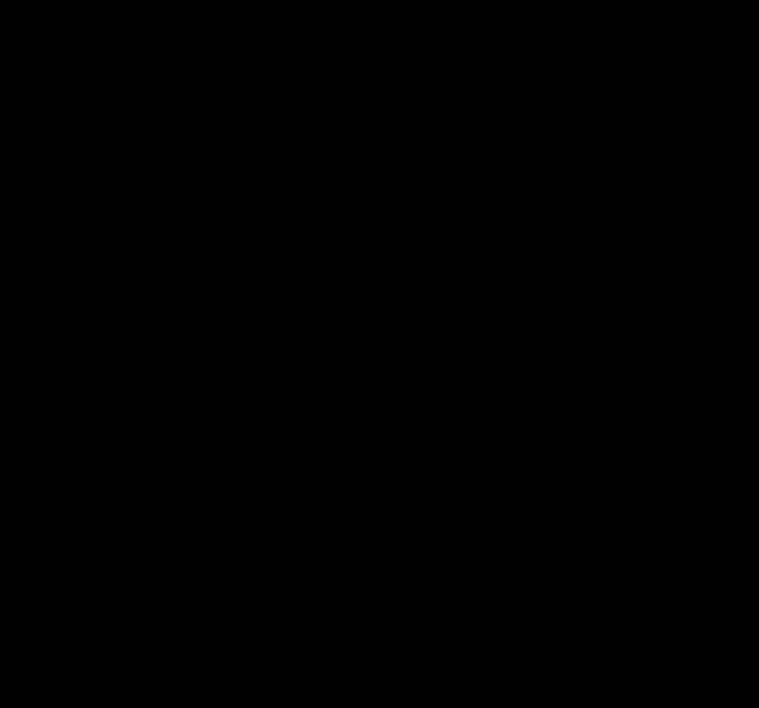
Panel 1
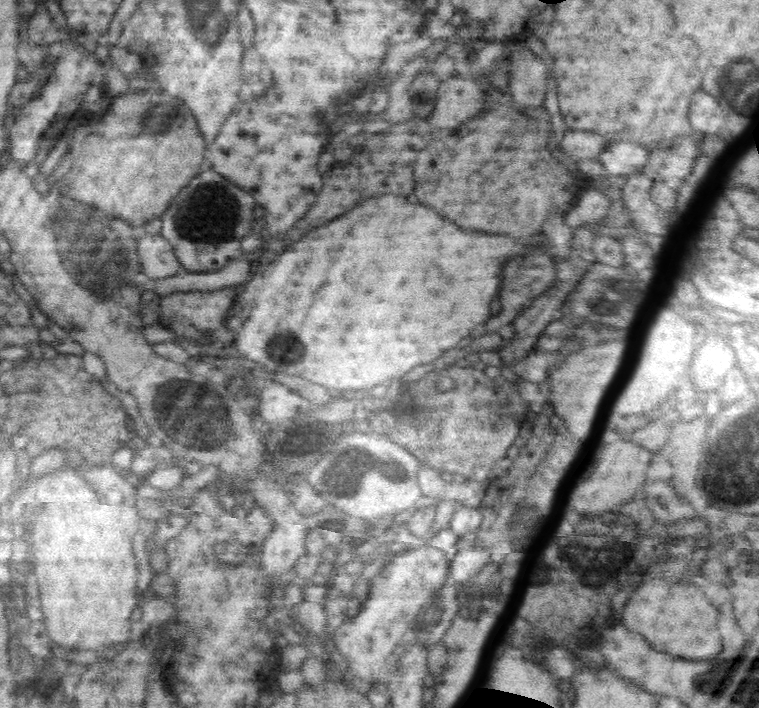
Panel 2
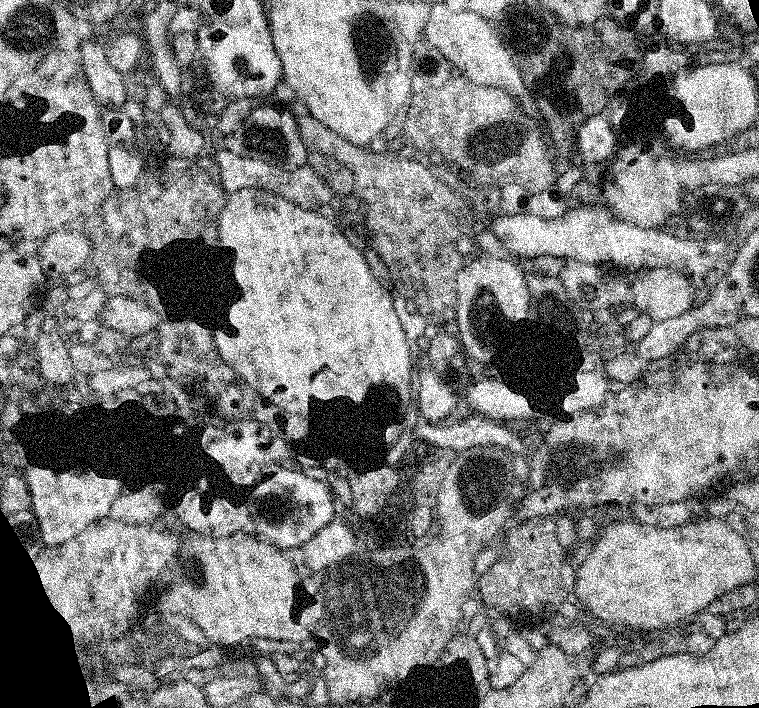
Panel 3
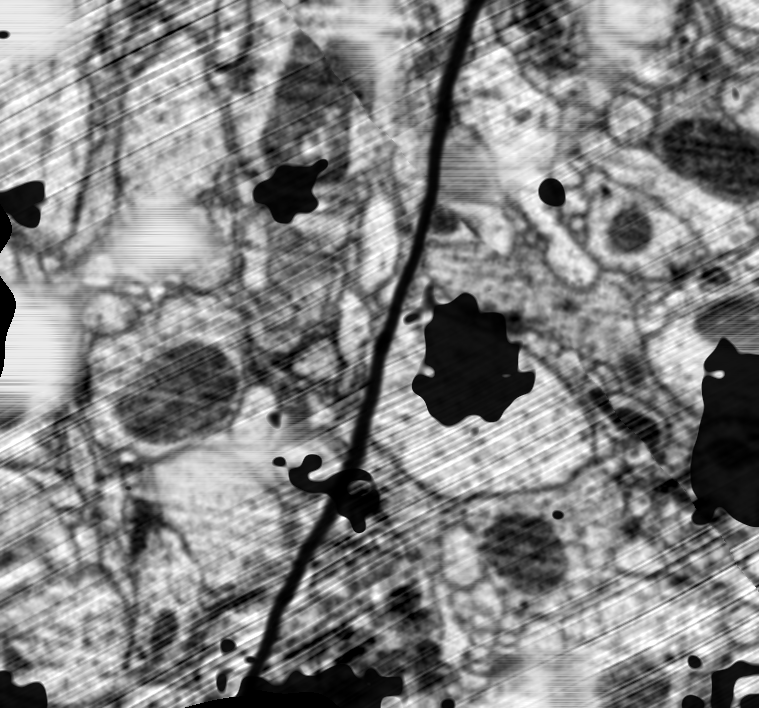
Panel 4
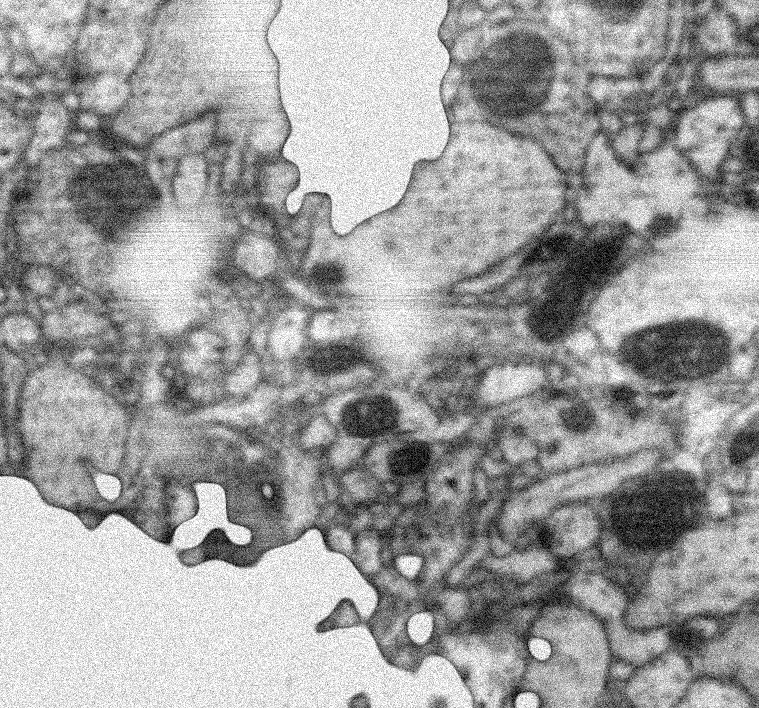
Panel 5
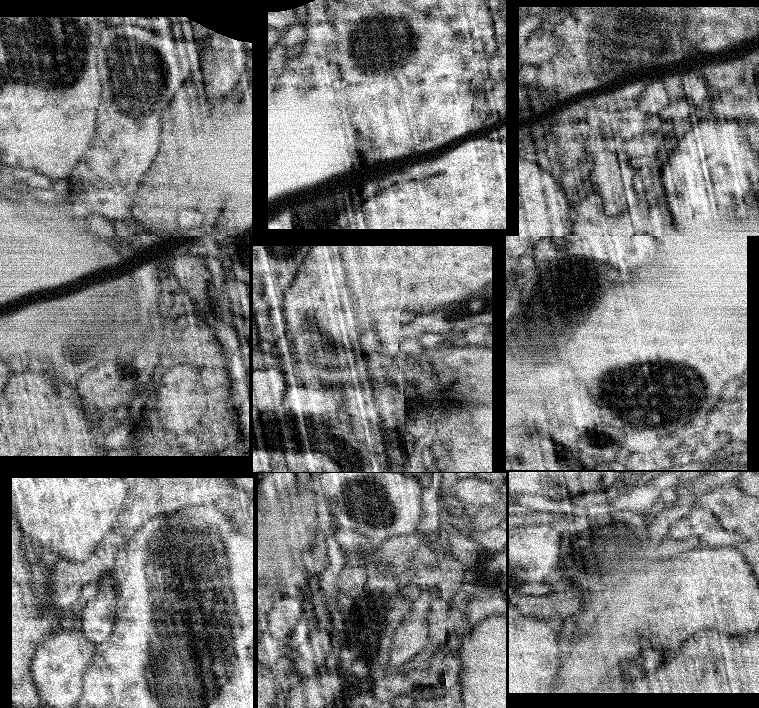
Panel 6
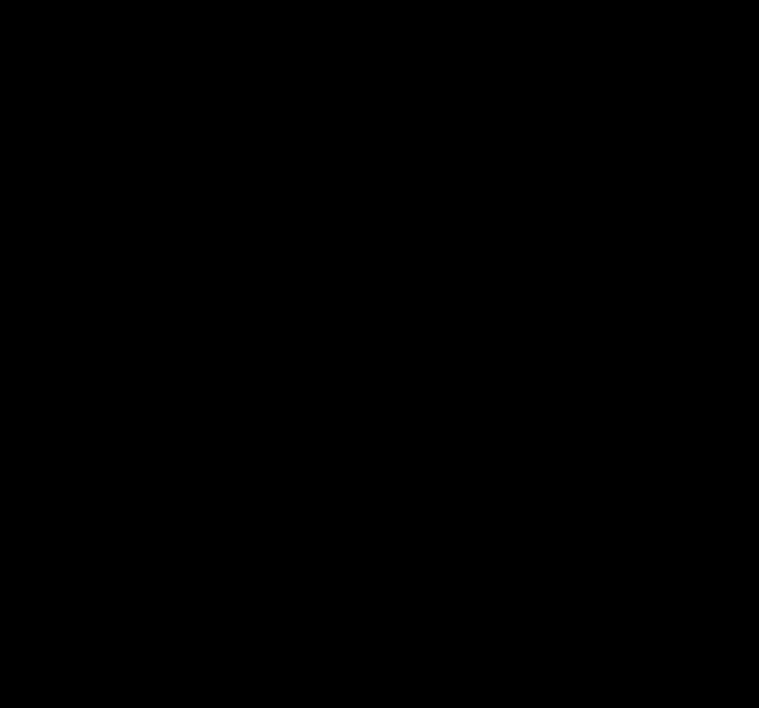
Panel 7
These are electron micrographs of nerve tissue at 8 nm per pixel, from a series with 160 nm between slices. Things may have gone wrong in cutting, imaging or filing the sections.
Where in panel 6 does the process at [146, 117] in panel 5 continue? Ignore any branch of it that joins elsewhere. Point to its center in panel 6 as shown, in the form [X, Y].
[197, 135]

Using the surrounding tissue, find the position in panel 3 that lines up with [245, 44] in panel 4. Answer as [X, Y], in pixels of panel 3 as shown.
[712, 497]

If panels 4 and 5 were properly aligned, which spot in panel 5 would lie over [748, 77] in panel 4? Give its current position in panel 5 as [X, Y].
[670, 602]

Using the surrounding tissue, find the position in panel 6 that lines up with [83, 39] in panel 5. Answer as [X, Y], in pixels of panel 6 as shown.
[83, 150]

